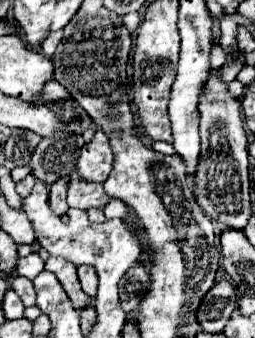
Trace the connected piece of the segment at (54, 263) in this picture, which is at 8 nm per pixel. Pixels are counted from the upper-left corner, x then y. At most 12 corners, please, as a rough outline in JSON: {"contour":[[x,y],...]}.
{"contour":[[60,256],[46,260],[76,310],[90,304],[78,284],[76,266]]}

